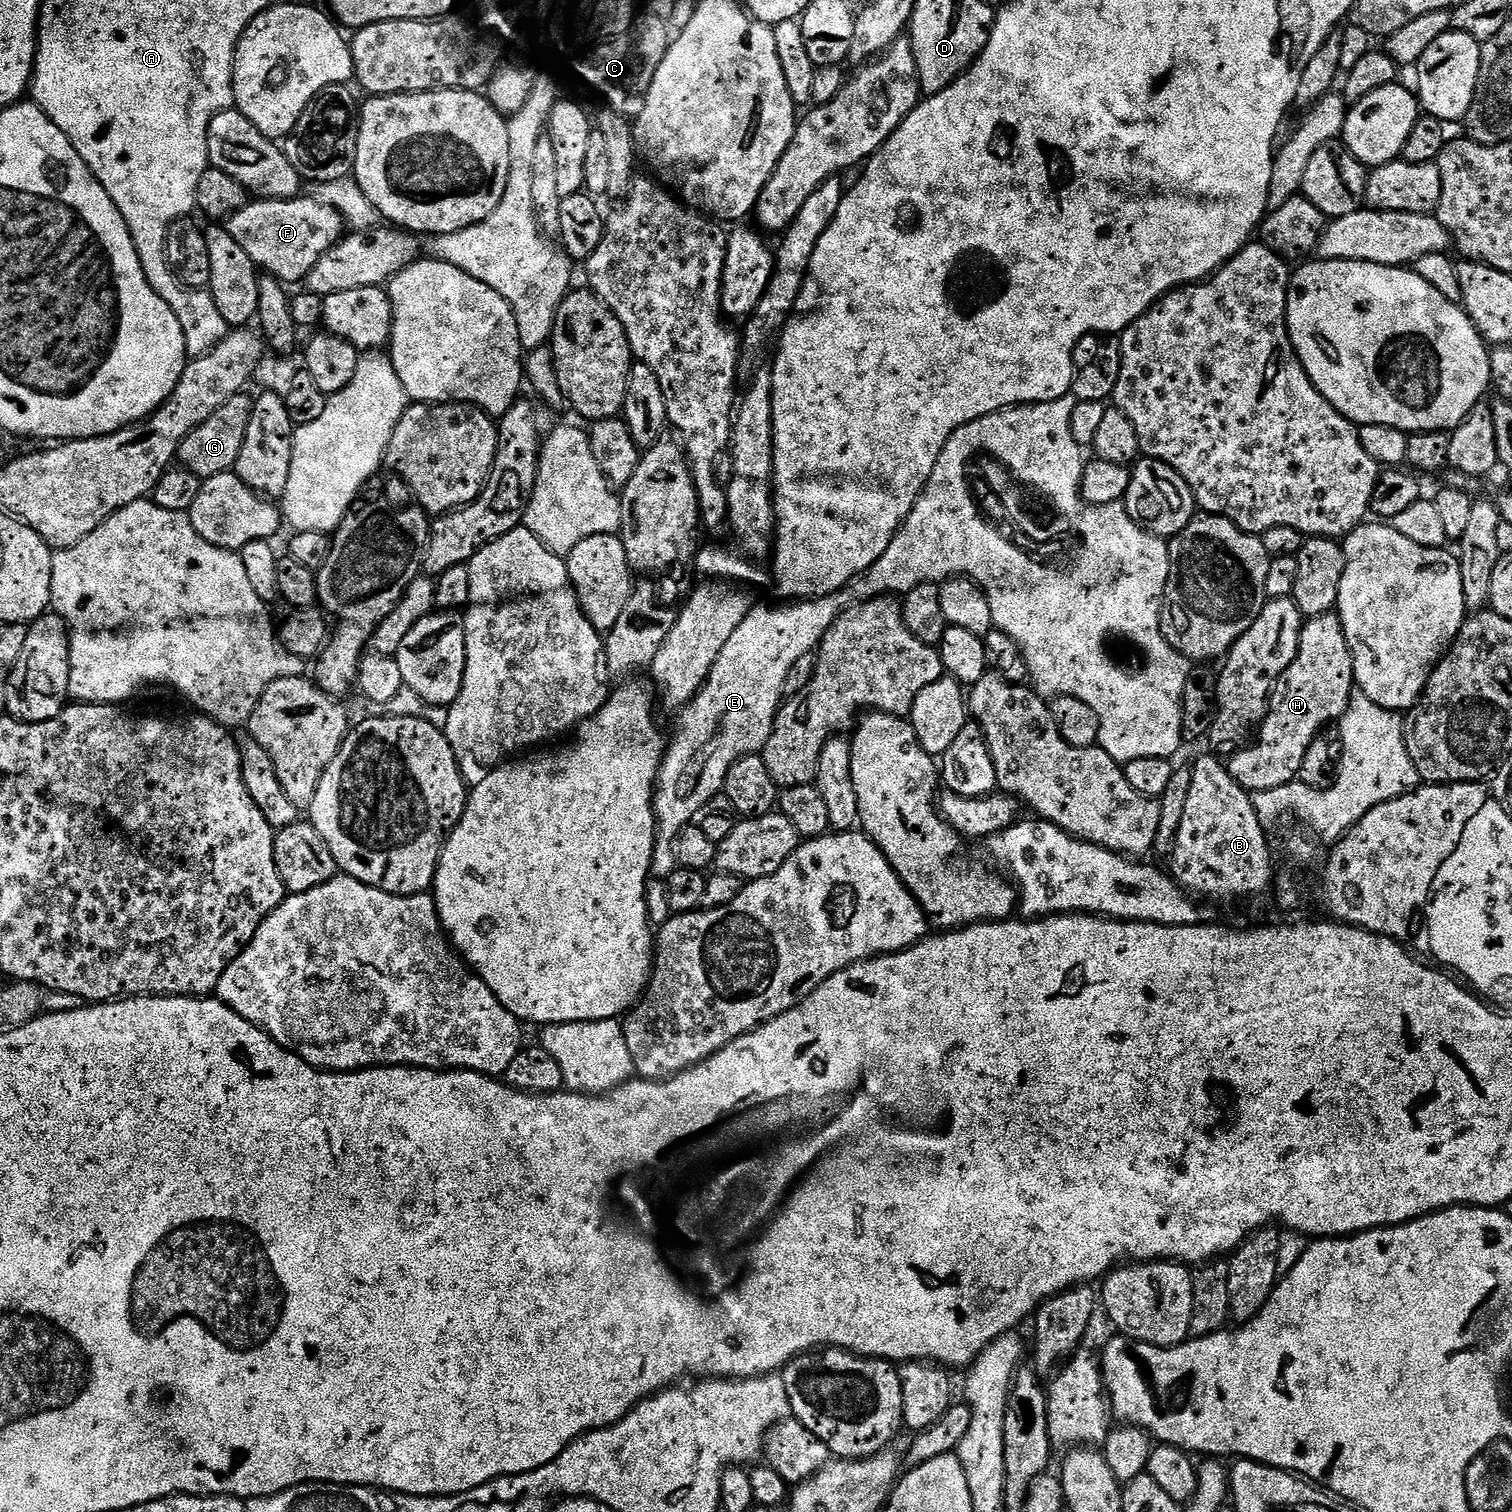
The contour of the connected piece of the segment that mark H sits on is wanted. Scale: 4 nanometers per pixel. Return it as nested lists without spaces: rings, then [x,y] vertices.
[[[1331,611],[1305,619],[1298,654],[1272,689],[1268,713],[1259,725],[1254,743],[1241,748],[1227,761],[1229,773],[1238,786],[1255,794],[1293,783],[1300,775],[1306,750],[1323,733],[1320,731],[1331,720],[1336,722],[1343,717],[1355,682],[1350,646],[1339,615]]]

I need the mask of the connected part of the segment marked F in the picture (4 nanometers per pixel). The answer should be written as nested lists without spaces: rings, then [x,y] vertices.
[[[307,194],[291,200],[253,199],[226,221],[230,238],[250,254],[257,269],[285,286],[293,286],[299,280],[301,283],[314,262],[343,237],[345,226],[343,216],[333,203],[326,204]]]

